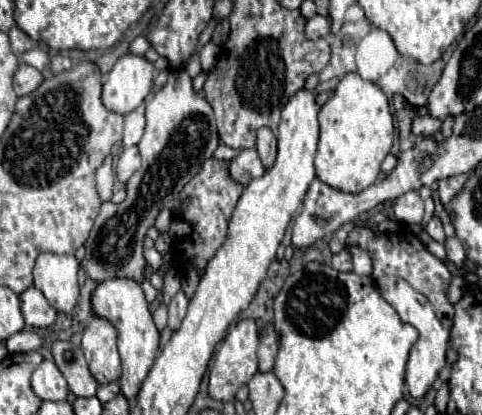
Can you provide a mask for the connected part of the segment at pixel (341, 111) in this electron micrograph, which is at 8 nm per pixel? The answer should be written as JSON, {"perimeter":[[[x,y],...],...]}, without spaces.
{"perimeter":[[[348,72],[340,78],[334,94],[320,108],[318,122],[318,178],[336,190],[352,194],[368,188],[378,178],[380,164],[390,154],[394,140],[394,120],[384,90],[378,84],[360,78],[356,72]]]}

